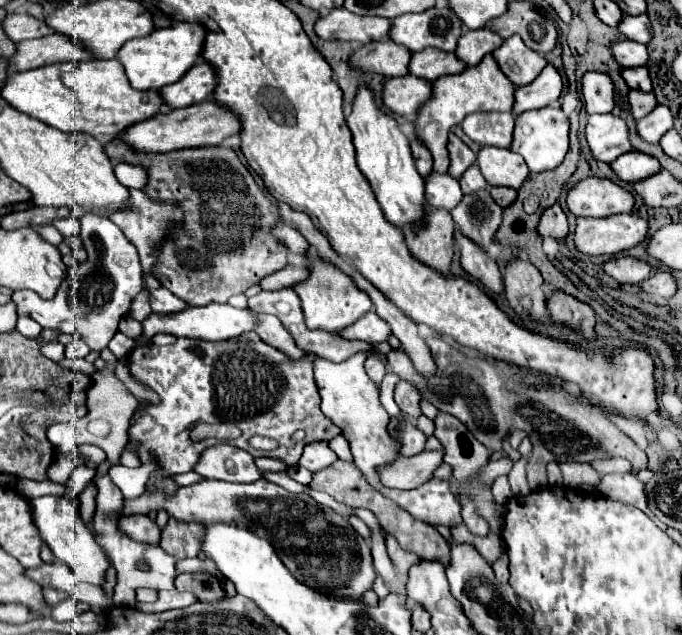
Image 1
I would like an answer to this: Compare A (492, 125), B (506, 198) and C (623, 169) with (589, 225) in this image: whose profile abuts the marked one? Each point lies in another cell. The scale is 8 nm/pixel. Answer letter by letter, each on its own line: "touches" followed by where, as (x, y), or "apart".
A: apart
B: apart
C: apart

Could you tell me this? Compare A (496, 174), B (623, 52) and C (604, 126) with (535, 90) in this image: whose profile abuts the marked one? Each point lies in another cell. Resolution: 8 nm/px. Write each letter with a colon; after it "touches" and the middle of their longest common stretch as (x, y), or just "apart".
A: apart
B: apart
C: apart

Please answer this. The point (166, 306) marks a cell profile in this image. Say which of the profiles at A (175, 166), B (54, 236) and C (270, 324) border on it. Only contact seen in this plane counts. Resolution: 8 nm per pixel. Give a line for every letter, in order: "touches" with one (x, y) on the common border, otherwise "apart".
A: touches (175, 295)
B: apart
C: apart

